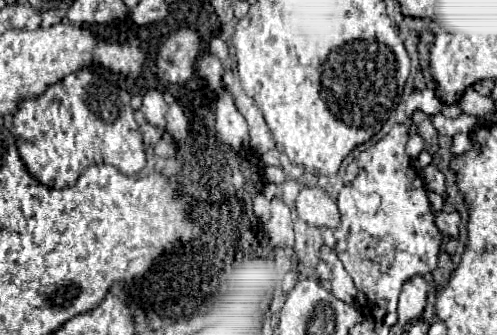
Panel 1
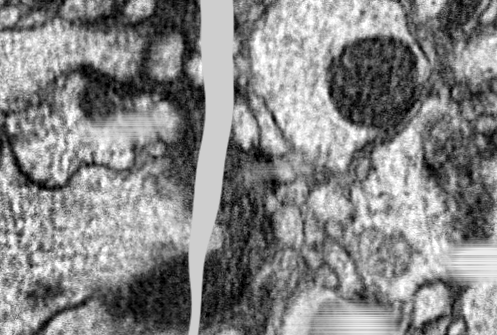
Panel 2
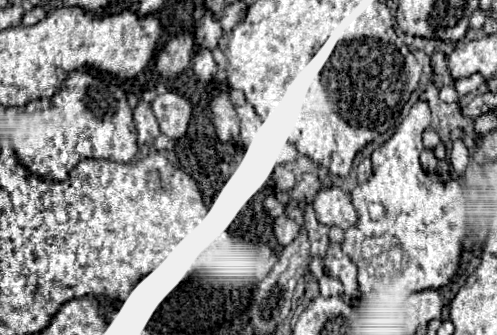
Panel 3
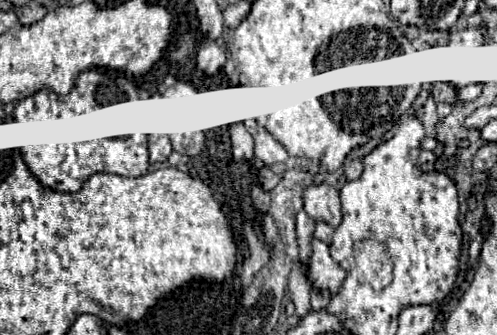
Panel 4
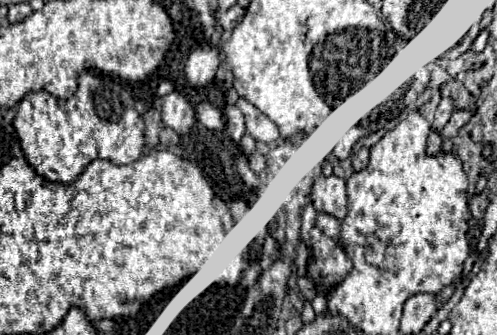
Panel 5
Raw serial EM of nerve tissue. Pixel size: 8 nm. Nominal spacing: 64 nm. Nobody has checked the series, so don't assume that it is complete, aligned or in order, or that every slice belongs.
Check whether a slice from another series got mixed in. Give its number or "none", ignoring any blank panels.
none

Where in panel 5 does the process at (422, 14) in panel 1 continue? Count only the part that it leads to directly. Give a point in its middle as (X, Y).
(421, 0)

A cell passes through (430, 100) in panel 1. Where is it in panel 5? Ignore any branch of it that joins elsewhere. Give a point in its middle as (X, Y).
(406, 231)

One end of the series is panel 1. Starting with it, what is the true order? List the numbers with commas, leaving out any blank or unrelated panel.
1, 2, 3, 4, 5

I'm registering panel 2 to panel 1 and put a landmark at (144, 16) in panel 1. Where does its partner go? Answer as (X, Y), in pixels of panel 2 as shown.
(132, 15)

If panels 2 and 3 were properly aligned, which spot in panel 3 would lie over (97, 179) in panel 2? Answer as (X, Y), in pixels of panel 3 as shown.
(98, 173)

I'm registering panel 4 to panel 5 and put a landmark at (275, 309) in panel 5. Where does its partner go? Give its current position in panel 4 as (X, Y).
(268, 317)

